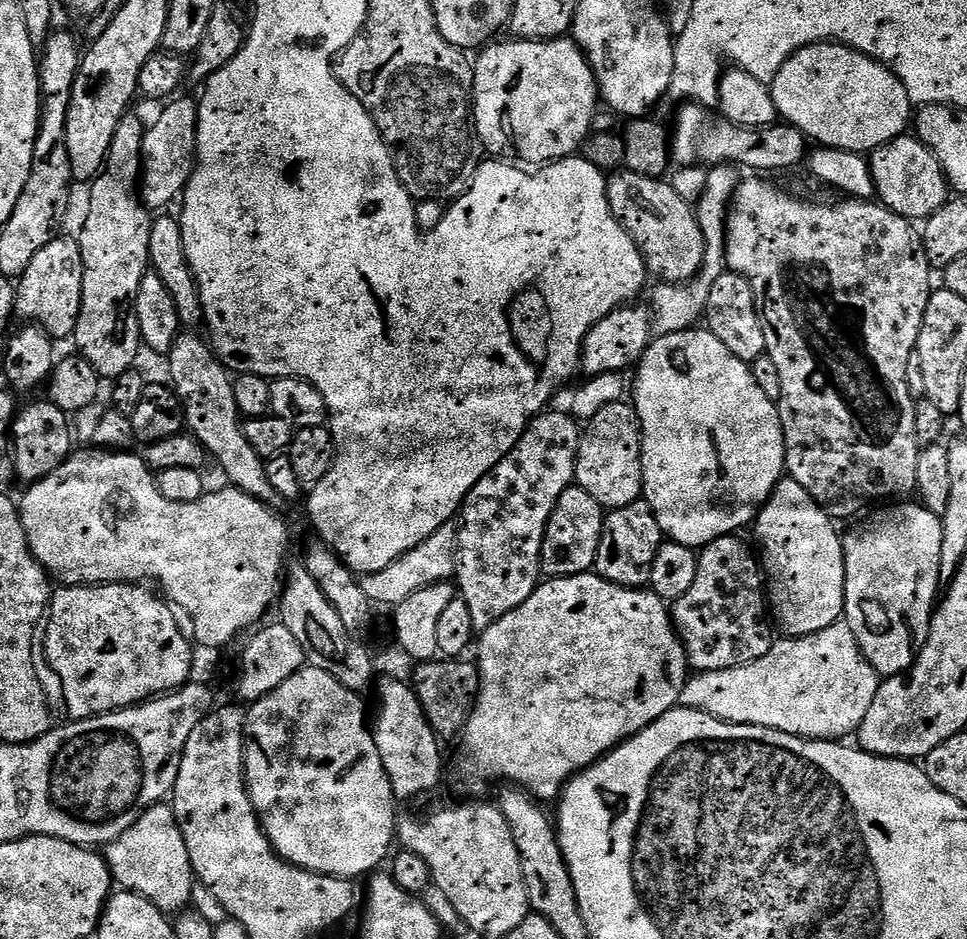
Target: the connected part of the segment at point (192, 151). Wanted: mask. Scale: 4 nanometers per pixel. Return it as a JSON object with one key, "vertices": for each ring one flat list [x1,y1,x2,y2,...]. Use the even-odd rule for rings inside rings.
{"vertices":[[177,95,167,101,160,117,144,129,144,141,140,144,140,174,138,187,140,199,149,210,160,210,163,204,172,204,184,195,184,187,190,182,196,158,198,142,199,103,195,99]]}

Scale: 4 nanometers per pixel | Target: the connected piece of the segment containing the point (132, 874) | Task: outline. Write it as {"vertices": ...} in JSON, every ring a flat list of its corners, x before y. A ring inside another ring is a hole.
{"vertices":[[161,802,145,810,138,818,138,822,130,826,130,830,123,832,117,840,113,840,103,849,102,855,108,862,108,869,112,871,113,881,121,889,145,896,151,904,158,906,160,912,179,914,191,905,194,877,190,854,186,850,186,842,182,838,182,830,178,826,176,815,167,803]]}

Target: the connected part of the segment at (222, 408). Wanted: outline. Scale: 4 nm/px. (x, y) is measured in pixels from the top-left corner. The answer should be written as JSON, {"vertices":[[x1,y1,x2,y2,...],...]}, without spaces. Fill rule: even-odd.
{"vertices":[[192,330,181,331,174,346,168,352,166,363,168,372,172,375,171,387,176,389,178,398,184,407,186,428,191,435,202,442,209,457,220,463,222,471,228,475,227,483,234,488,241,488,256,500,272,506,278,497,274,486,270,486,270,478,266,478,264,469,265,457,259,456,244,437,242,417,234,402,233,377,229,369,220,362,211,343,204,340]]}

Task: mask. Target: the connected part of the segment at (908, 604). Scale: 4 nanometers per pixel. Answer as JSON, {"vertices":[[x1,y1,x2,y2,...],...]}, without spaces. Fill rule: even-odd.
{"vertices":[[920,502,884,506,872,516,872,524,860,524,843,533,844,542,844,614,860,653,868,660,877,676,887,678,901,676,912,667,914,644,912,635,925,627,934,611,936,588,940,579,940,555,942,554,941,517,934,515]]}

